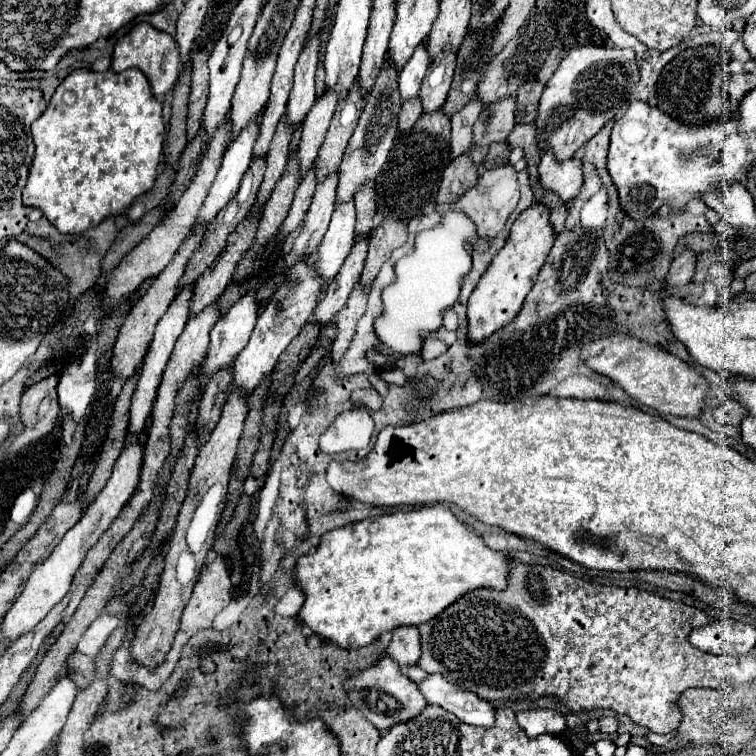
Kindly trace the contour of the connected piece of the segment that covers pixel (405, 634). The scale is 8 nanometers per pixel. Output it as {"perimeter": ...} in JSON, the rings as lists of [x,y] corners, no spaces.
{"perimeter":[[[401,626],[395,628],[391,638],[391,644],[387,646],[385,654],[389,654],[401,668],[407,668],[411,664],[417,664],[421,656],[421,644],[419,644],[419,632],[415,626]]]}

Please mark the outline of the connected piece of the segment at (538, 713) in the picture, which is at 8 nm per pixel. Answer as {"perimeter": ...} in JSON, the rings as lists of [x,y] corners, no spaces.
{"perimeter":[[[529,708],[517,712],[519,726],[525,730],[529,738],[535,738],[539,734],[563,734],[567,730],[565,714],[553,708]]]}

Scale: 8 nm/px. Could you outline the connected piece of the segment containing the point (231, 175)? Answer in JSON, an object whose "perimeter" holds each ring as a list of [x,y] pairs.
{"perimeter":[[[263,112],[259,116],[255,116],[255,120],[251,120],[247,124],[247,128],[243,128],[243,132],[239,132],[239,136],[229,144],[225,158],[223,158],[223,164],[219,168],[219,174],[209,190],[209,196],[203,202],[203,208],[199,212],[195,226],[213,222],[215,216],[219,214],[219,210],[225,208],[225,204],[235,196],[239,182],[241,182],[241,176],[245,174],[247,166],[251,164],[253,146],[255,146],[255,140],[259,136],[261,118],[263,118]]]}

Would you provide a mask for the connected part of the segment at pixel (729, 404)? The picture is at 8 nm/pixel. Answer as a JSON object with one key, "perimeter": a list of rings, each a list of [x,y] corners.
{"perimeter":[[[725,400],[721,406],[717,406],[715,410],[713,410],[713,416],[715,416],[715,420],[717,422],[739,422],[741,420],[741,416],[745,414],[745,408],[741,408],[735,400]]]}

